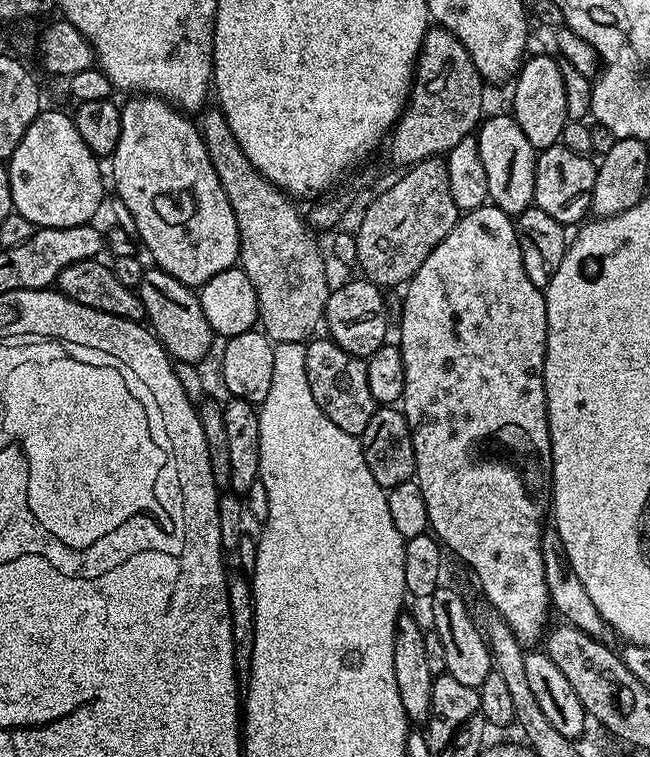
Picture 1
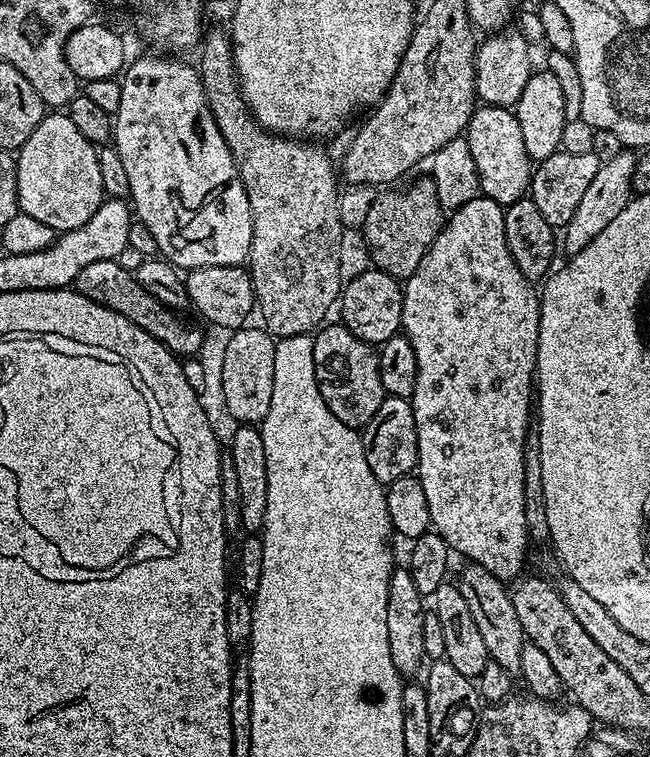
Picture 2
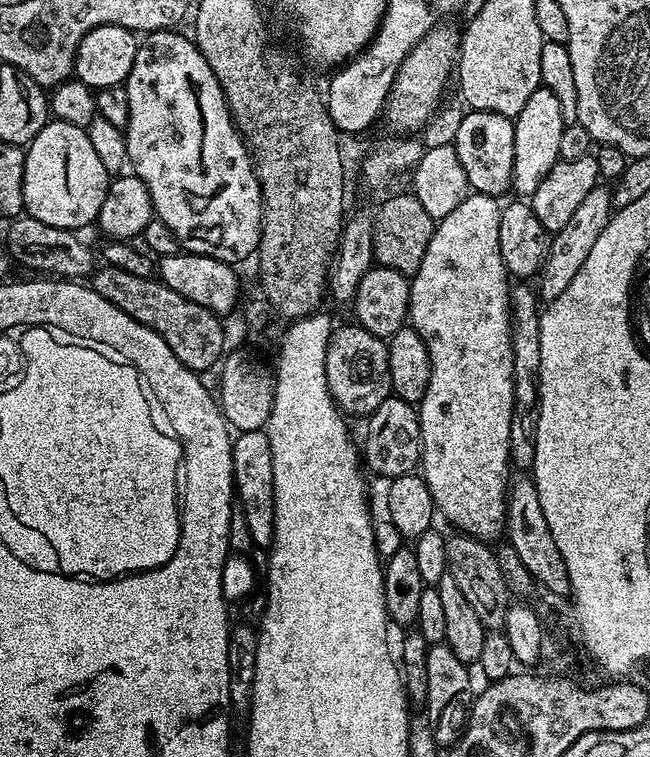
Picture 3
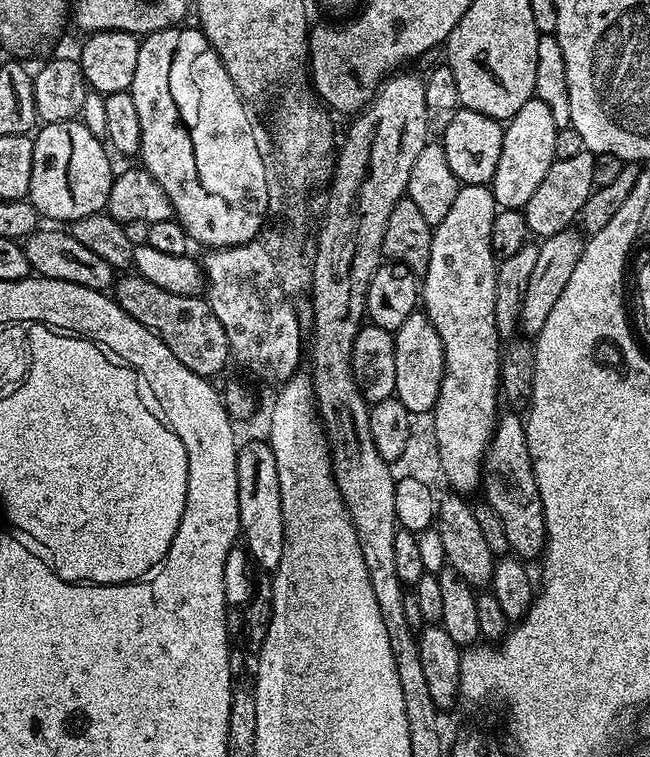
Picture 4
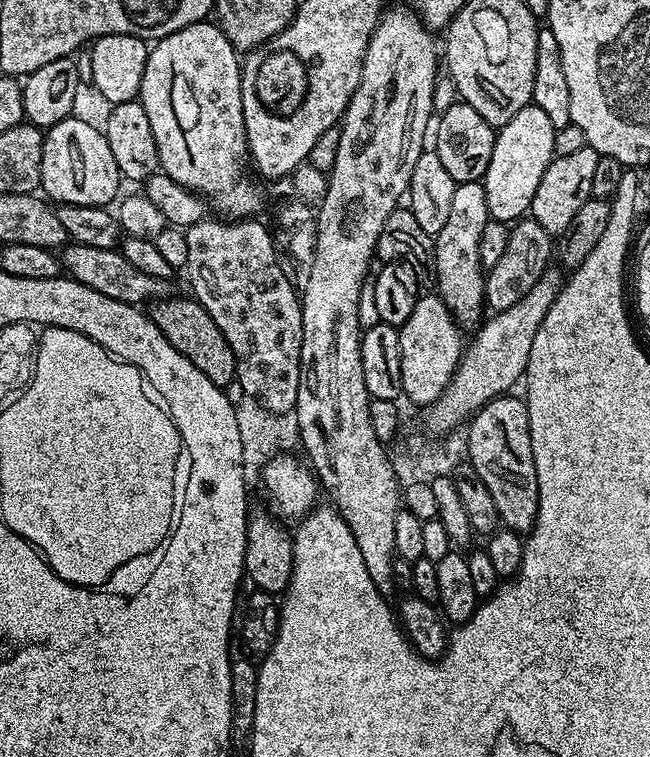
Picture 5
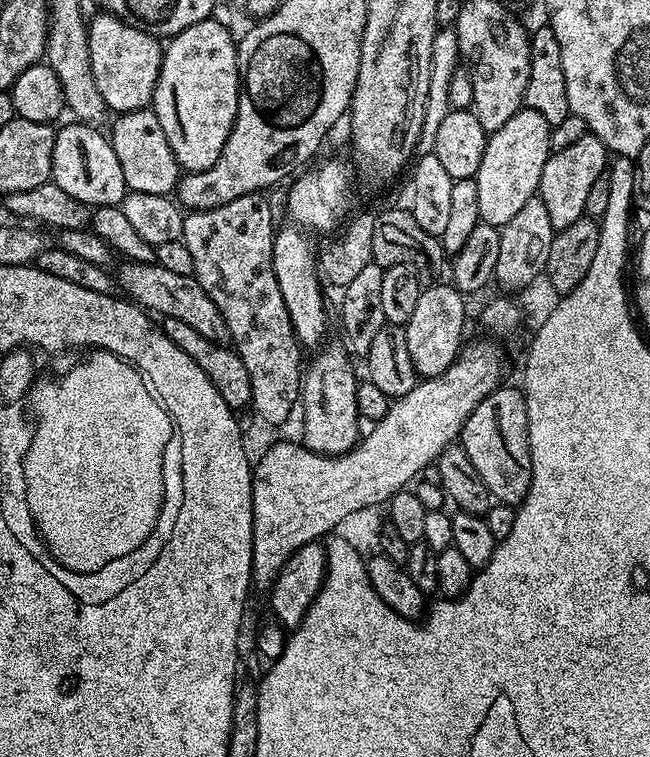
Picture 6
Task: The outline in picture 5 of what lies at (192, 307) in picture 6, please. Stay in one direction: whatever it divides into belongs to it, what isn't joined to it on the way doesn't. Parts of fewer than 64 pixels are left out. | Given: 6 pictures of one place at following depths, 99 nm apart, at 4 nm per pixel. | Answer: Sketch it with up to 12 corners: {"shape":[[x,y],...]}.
{"shape":[[67,243],[63,271],[118,302],[147,305],[173,281],[138,270],[116,248]]}

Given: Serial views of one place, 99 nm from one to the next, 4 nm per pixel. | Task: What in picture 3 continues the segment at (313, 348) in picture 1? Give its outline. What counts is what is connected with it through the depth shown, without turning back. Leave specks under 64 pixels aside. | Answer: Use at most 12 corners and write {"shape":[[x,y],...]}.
{"shape":[[339,325],[326,386],[341,413],[371,416],[392,395],[387,343]]}

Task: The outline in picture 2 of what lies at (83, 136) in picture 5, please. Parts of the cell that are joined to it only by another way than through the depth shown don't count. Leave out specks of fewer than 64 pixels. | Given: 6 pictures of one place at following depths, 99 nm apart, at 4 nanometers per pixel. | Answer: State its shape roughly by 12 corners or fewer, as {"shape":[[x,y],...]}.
{"shape":[[63,111],[16,156],[20,210],[57,234],[106,199],[97,145]]}

